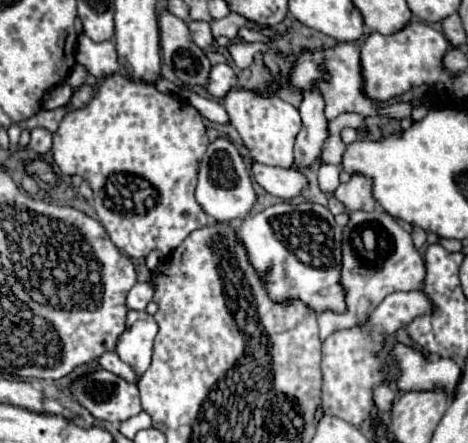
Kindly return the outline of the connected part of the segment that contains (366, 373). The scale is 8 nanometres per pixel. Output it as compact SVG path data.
M422 290L414 292L394 292L386 296L378 308L372 312L370 320L362 326L354 326L350 330L338 330L322 342L322 408L324 414L338 416L354 426L360 426L374 404L374 388L386 382L386 372L378 352L382 350L386 338L400 328L406 328L414 318L422 314L432 314L436 310L434 302L422 294Z

